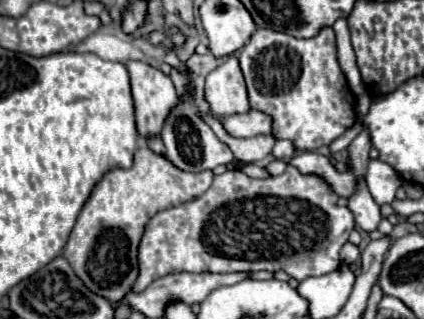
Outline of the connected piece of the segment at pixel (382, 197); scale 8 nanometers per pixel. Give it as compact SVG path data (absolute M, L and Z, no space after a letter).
M381 160L369 162L367 186L377 204L391 204L395 200L395 192L401 184L403 184L403 180L393 166L389 166Z

